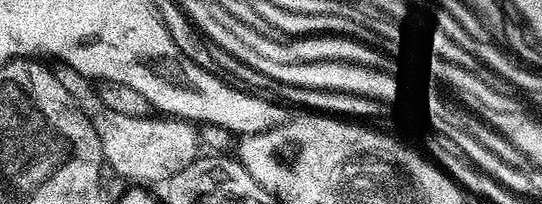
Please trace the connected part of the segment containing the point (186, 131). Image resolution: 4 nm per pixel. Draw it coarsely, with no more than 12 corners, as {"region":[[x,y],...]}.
{"region":[[68,64],[58,82],[92,120],[104,163],[167,182],[197,159],[189,121],[114,114]]}

